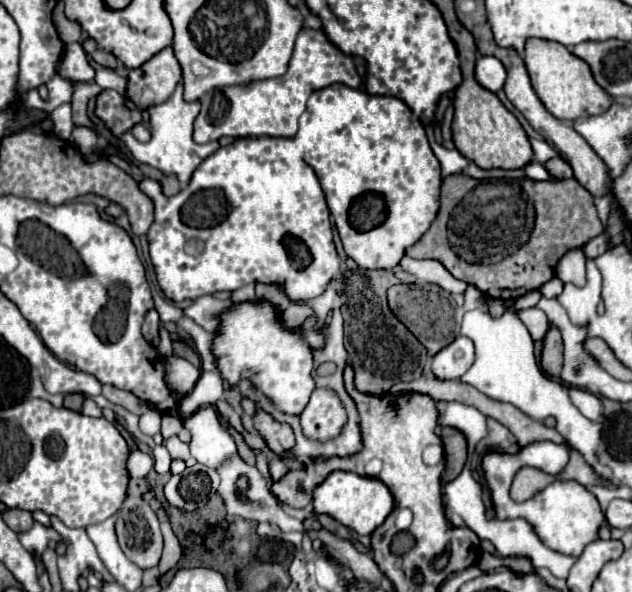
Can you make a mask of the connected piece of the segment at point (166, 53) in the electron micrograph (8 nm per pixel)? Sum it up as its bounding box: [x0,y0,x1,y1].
[128,47,182,111]

